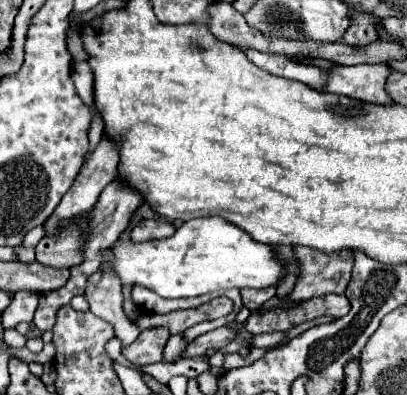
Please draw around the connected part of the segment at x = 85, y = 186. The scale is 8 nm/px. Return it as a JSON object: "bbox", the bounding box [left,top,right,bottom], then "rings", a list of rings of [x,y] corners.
{"bbox":[44,133,120,235],"rings":[[[106,133],[102,135],[100,143],[96,145],[96,149],[90,153],[88,161],[82,165],[78,177],[74,179],[72,187],[68,189],[68,193],[64,195],[60,207],[56,207],[56,215],[52,215],[52,219],[48,219],[48,223],[44,225],[46,227],[46,235],[52,235],[52,231],[56,231],[56,223],[60,219],[70,219],[74,215],[80,215],[80,213],[86,213],[90,211],[90,207],[96,203],[96,199],[100,197],[100,191],[118,177],[118,163],[120,163],[120,143],[110,139]]]}

